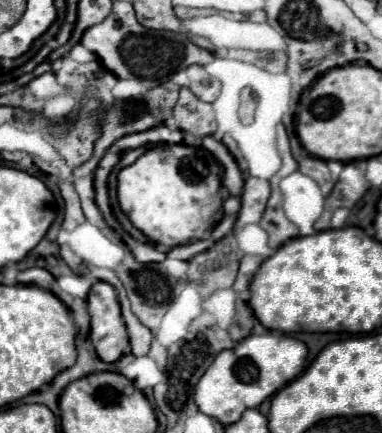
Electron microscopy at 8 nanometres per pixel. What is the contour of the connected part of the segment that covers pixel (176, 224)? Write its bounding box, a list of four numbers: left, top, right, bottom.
[117,145,223,249]

